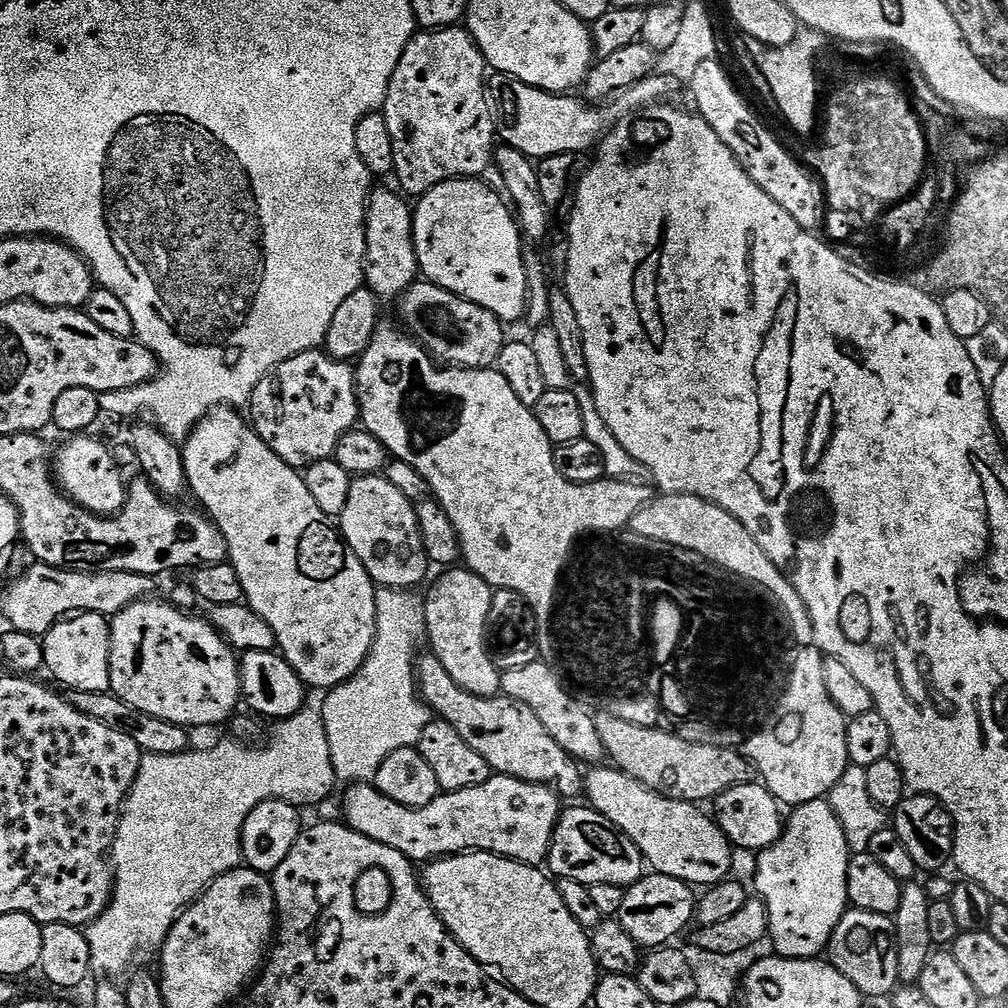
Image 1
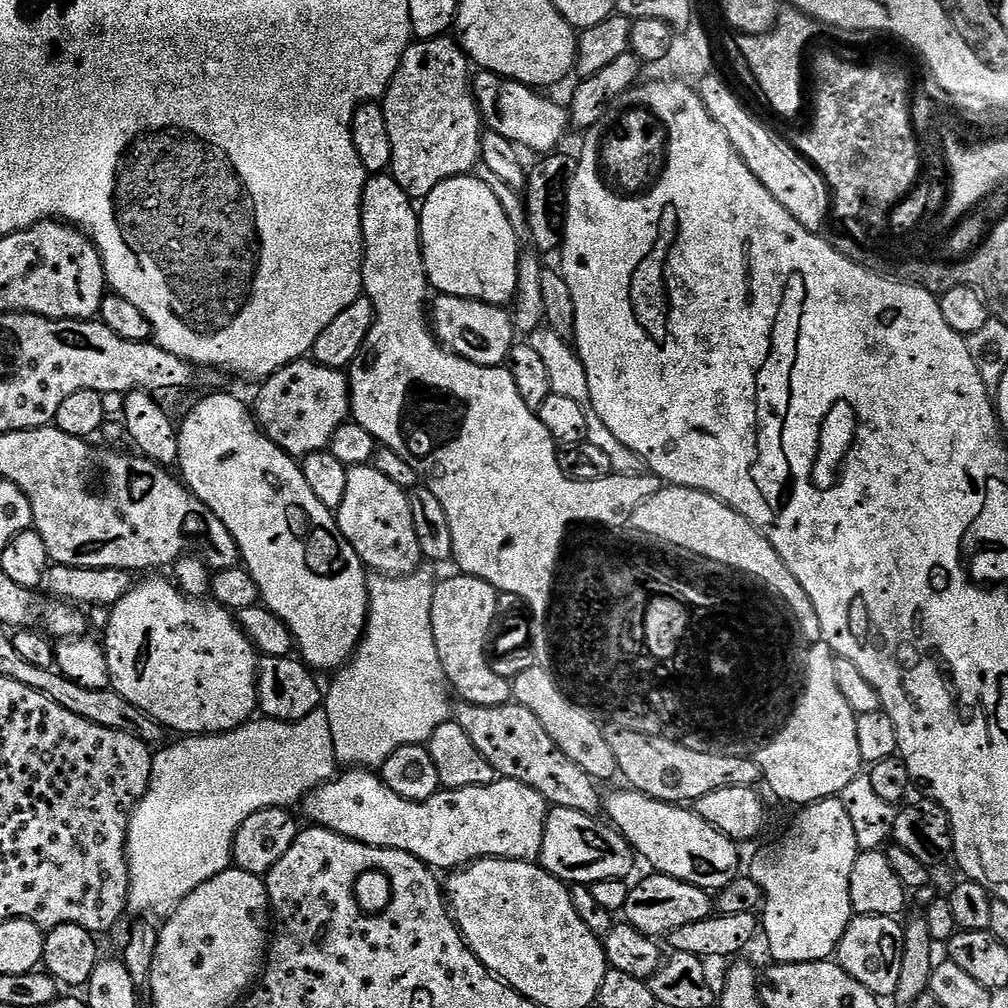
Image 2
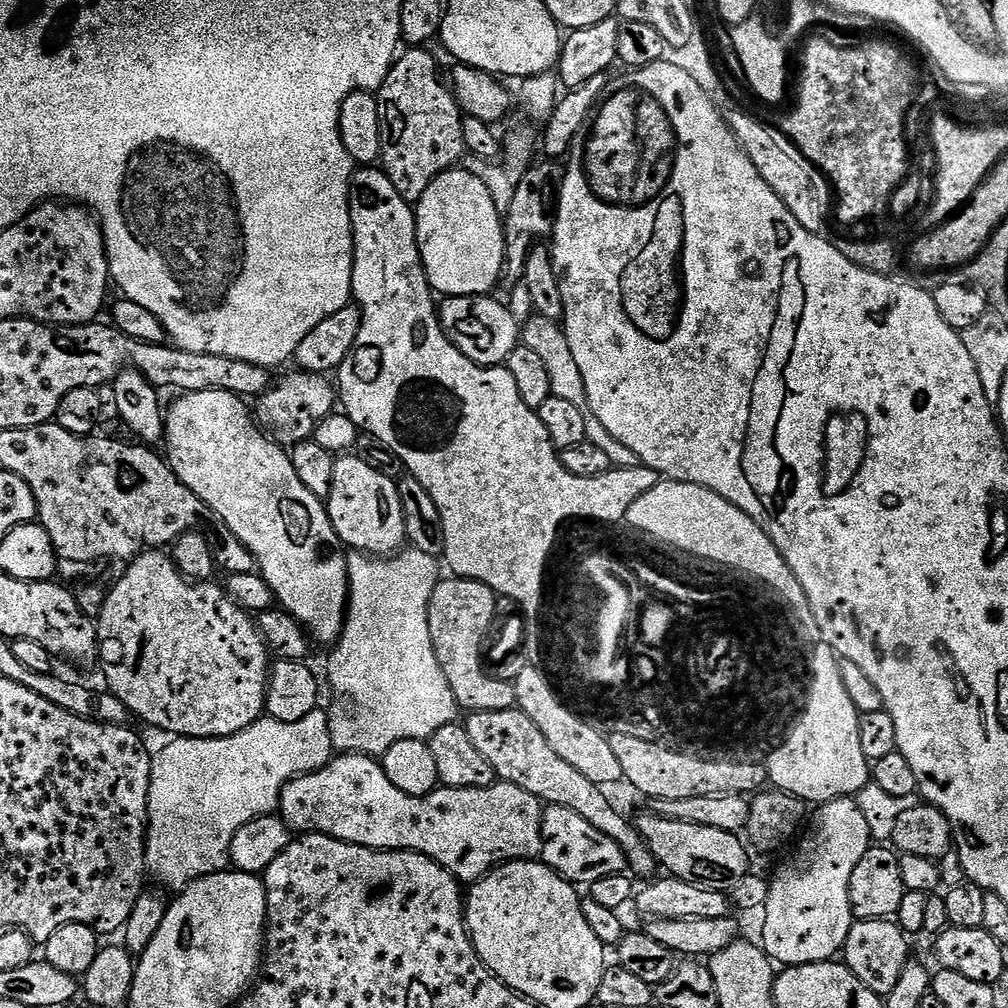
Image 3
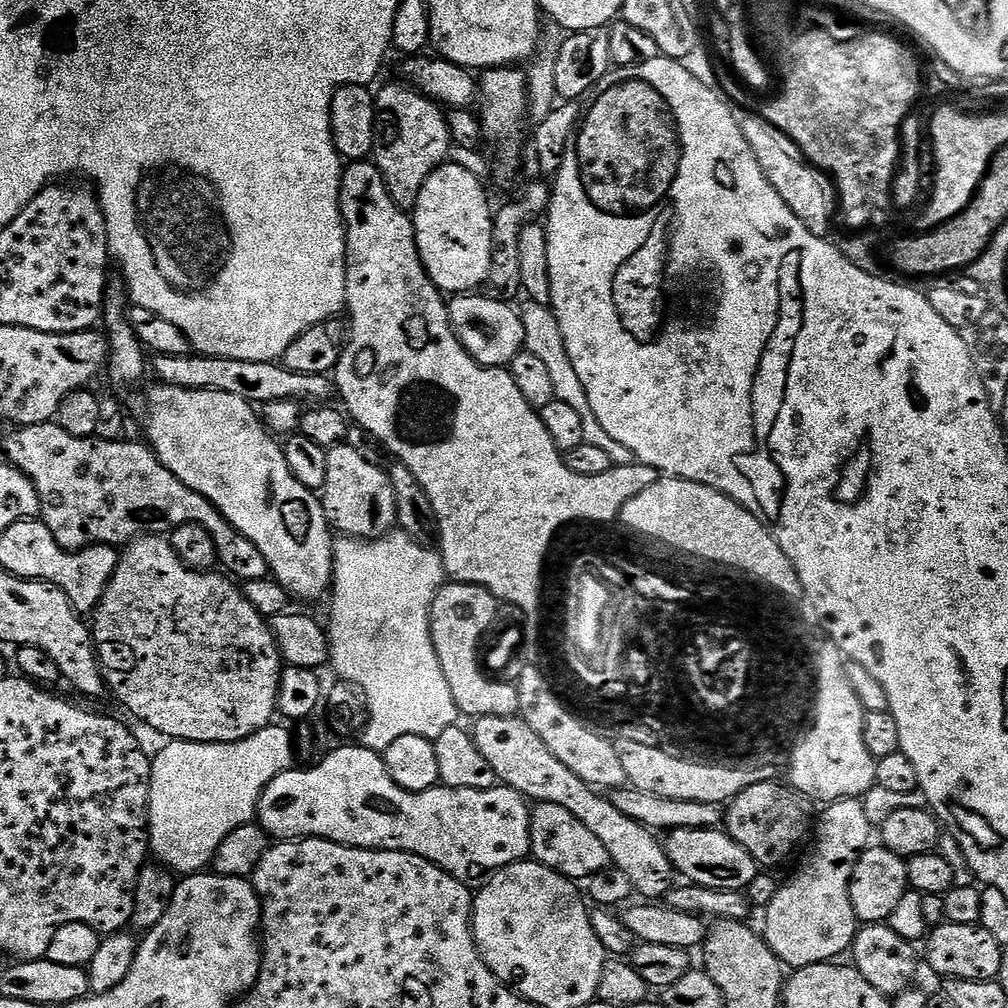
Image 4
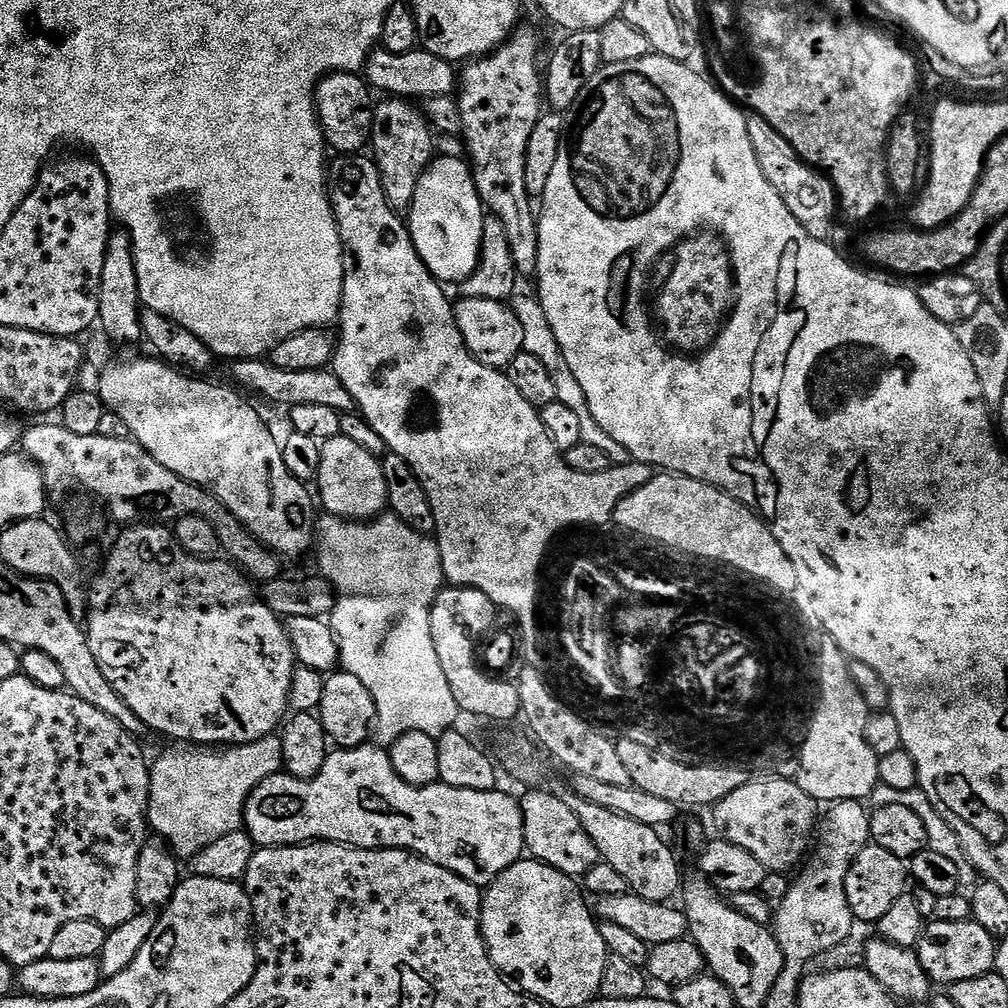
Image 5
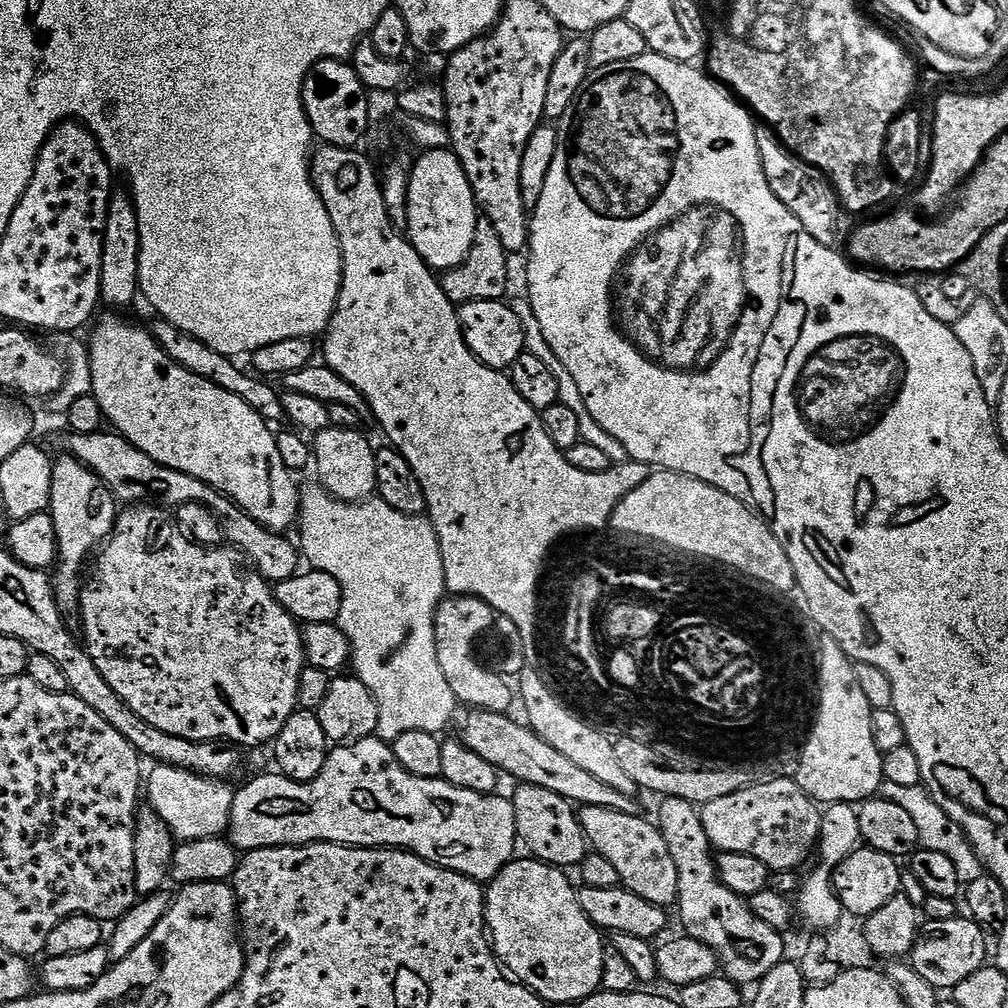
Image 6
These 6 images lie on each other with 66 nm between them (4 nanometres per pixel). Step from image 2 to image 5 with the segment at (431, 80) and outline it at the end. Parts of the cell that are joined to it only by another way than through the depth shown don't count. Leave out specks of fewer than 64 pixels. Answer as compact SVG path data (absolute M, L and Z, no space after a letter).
M384 98L377 103L372 118L372 158L379 168L382 186L390 206L402 217L410 213L421 175L435 159L438 140L428 117L415 103L404 98Z

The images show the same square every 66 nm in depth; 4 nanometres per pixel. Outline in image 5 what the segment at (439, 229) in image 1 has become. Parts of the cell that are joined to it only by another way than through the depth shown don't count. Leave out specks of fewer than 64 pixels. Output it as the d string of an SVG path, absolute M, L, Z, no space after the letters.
M437 155L421 175L411 211L406 217L414 246L437 280L456 286L474 274L480 264L485 215L471 167L459 156Z

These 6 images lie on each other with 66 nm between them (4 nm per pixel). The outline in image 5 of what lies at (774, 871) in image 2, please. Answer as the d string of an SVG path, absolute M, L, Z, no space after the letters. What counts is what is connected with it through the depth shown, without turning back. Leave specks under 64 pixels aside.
M842 800L833 803L829 807L831 809L823 813L818 826L816 843L808 860L810 866L806 867L797 880L789 885L787 895L779 901L775 909L772 929L784 956L784 966L778 980L788 980L788 976L792 976L792 980L801 983L806 974L804 968L810 960L822 953L825 955L831 952L849 939L853 933L851 930L853 926L856 926L856 919L846 899L845 880L855 858L871 841L869 830L871 817L864 807L863 803L856 800Z

